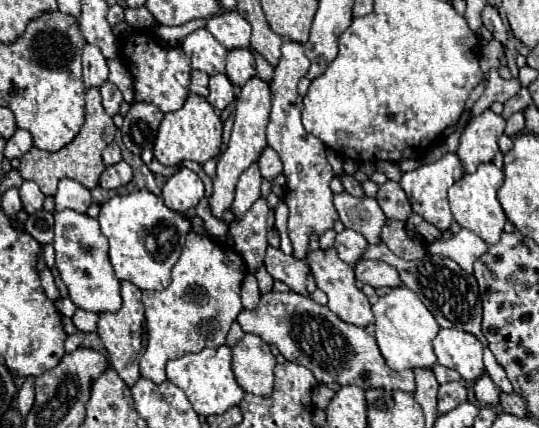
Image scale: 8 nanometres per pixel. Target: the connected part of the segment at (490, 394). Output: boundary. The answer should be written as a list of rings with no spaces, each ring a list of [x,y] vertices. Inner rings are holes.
[[[483,373],[475,381],[475,397],[477,401],[487,403],[487,405],[495,405],[499,401],[499,387],[493,383],[493,379],[489,379],[487,373]]]

